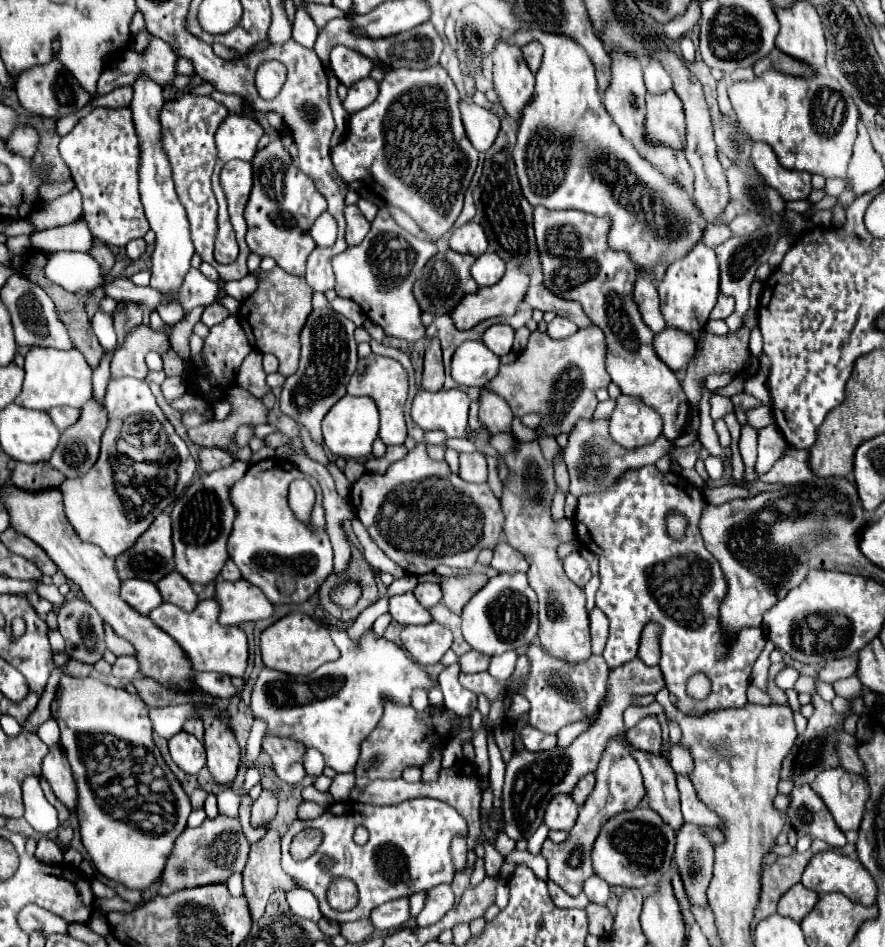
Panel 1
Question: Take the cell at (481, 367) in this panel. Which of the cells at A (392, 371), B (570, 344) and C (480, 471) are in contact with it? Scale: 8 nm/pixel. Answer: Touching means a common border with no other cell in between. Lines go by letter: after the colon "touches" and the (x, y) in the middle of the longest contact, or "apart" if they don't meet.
A: apart
B: touches (493, 376)
C: apart

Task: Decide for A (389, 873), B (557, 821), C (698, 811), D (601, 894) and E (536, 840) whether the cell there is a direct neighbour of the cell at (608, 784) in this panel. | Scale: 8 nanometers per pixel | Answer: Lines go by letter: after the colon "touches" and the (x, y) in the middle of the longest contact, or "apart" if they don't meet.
A: apart
B: touches (576, 819)
C: apart
D: touches (584, 881)
E: touches (542, 845)

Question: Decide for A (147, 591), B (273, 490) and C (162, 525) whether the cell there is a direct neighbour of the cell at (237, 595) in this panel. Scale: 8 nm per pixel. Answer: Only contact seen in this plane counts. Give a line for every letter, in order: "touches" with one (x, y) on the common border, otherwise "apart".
A: apart
B: touches (259, 589)
C: apart

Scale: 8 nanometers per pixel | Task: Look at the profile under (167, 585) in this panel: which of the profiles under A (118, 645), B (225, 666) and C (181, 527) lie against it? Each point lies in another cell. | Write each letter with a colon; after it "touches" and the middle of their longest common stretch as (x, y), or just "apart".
A: apart
B: touches (180, 607)
C: touches (183, 576)

